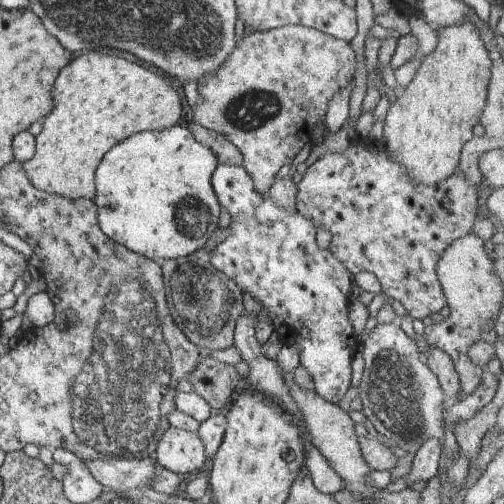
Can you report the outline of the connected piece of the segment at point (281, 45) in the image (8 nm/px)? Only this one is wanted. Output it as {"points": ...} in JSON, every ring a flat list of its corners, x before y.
{"points":[[301,25,274,27,264,31,254,30,248,36,243,36,242,40,236,44,236,48,232,50,232,54,226,58,224,64,214,74,206,74,206,76,199,79,198,93,200,99,192,106,193,121,204,128,208,128,208,130,212,130,212,132,224,135,233,146,236,146,244,157,242,166,254,180,256,192,260,192,260,194,268,193,269,189,277,181,276,176,280,169,285,165,290,165,300,150,304,148,304,145,311,143,311,135,316,134,316,130,320,130,321,121,325,119,328,104,334,94,338,90,344,90,344,87,353,84,353,80,356,78,356,66,356,50,352,50,352,42,335,38,320,30]]}

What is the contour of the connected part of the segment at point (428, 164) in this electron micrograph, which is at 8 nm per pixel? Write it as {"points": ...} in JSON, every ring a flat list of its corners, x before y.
{"points":[[465,23,462,25,452,25,450,27,440,28,438,32,438,46,436,50,423,59,422,66,418,68,414,78,406,89,401,90,398,93,398,98,394,104,391,104,386,120,384,120,384,136,380,141,380,146,383,147,398,164,402,164,406,168,406,172,410,174,410,180,414,184,426,184,426,186,438,185,442,180,446,180,457,172,459,169,459,163,461,160,461,153,464,144,473,138,473,128,476,124,479,124,480,117,486,106,487,99,487,87,491,78,492,60,490,59,489,51,486,49,484,42,480,40,477,29,471,23]]}

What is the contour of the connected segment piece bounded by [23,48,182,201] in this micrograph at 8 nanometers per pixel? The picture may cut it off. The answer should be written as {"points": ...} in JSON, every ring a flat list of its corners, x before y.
{"points":[[90,49,72,60,60,72,52,92,54,108,42,120,42,132,35,138,35,156,23,164,24,172,39,190,65,198,95,201,95,172,104,154,132,134,148,130,167,130,182,116,182,100,177,85,165,74,151,72,145,67,120,56,110,56,104,50]]}

